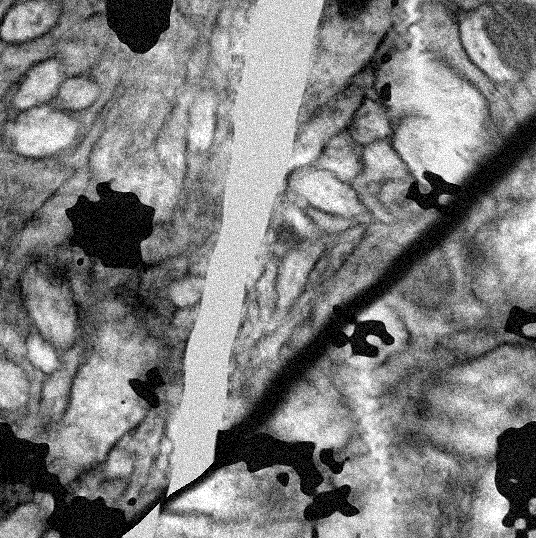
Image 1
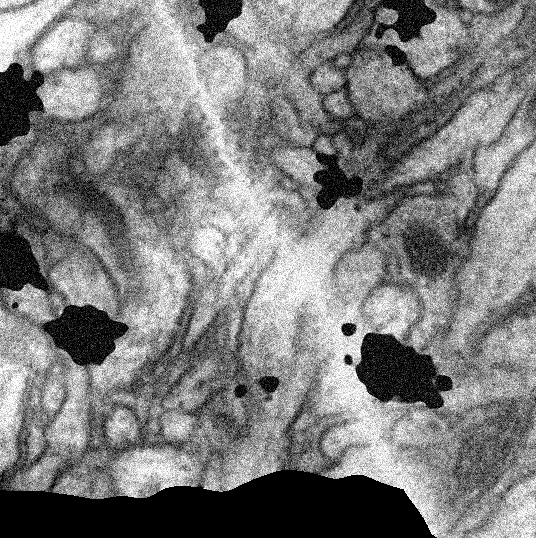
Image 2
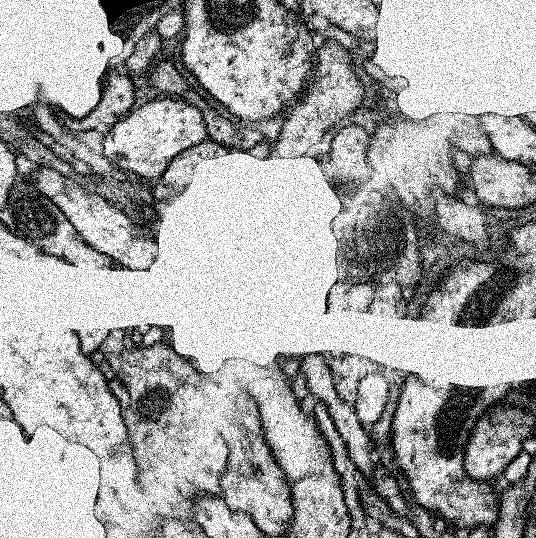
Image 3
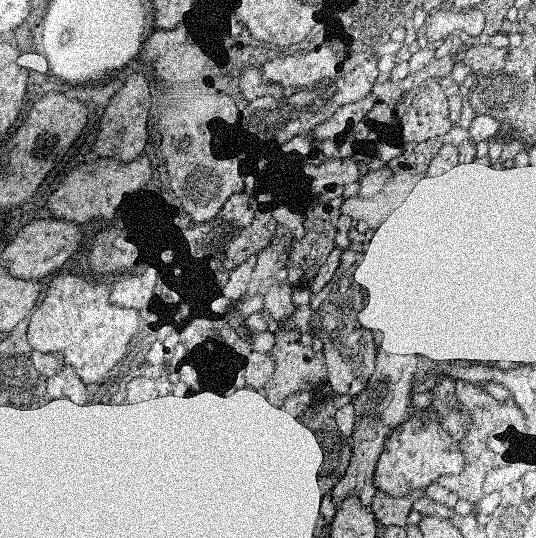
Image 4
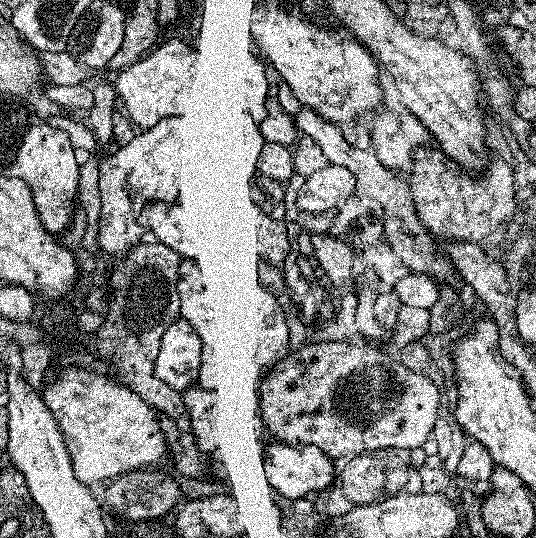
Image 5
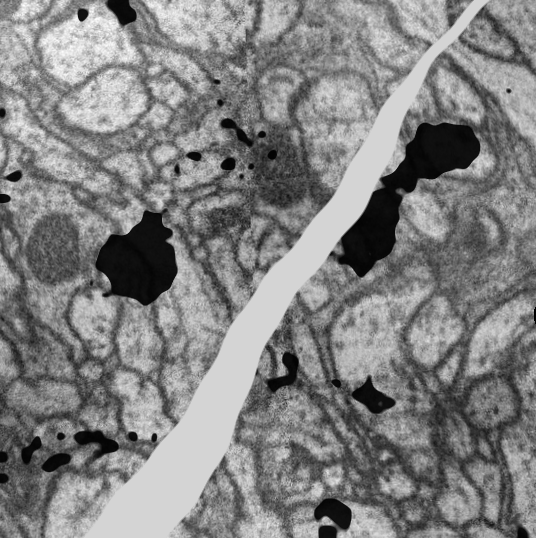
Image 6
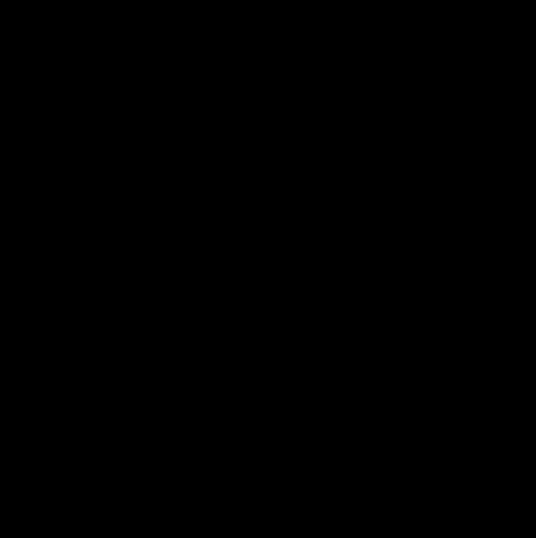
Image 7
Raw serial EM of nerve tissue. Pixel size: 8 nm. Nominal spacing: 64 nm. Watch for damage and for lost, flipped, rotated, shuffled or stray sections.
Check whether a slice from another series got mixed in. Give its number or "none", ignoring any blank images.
4

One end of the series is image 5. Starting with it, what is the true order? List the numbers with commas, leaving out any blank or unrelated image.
5, 1, 6, 2, 3

